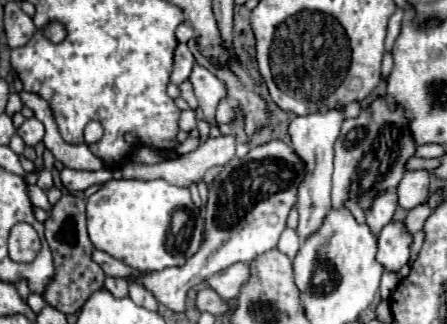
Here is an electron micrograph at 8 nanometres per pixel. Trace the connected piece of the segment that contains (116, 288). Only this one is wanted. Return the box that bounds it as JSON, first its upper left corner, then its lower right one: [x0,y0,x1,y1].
[104,277,128,297]

